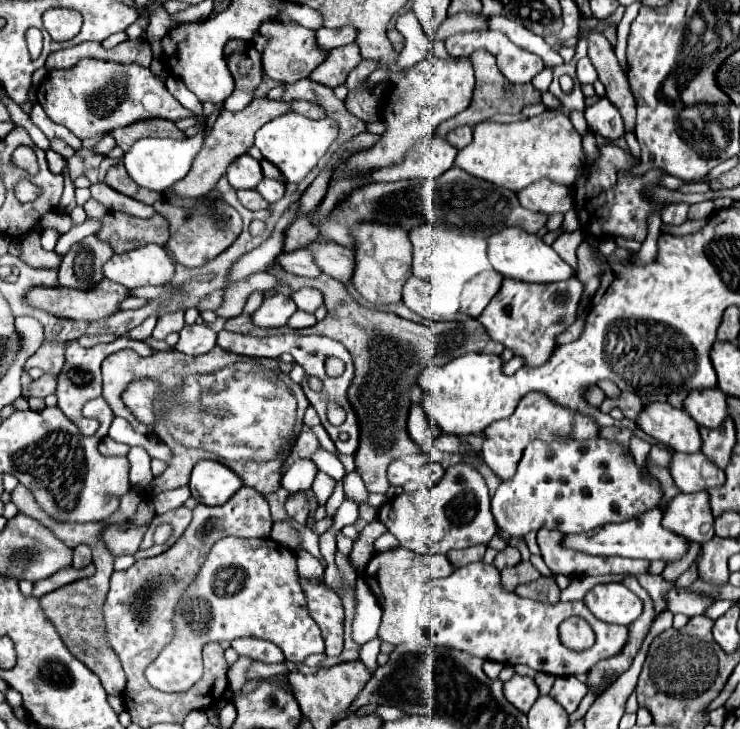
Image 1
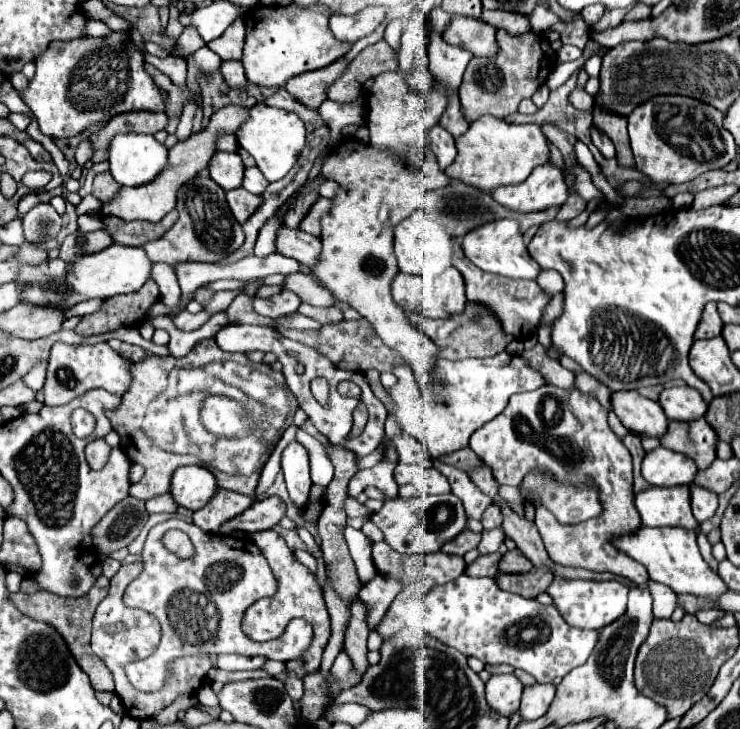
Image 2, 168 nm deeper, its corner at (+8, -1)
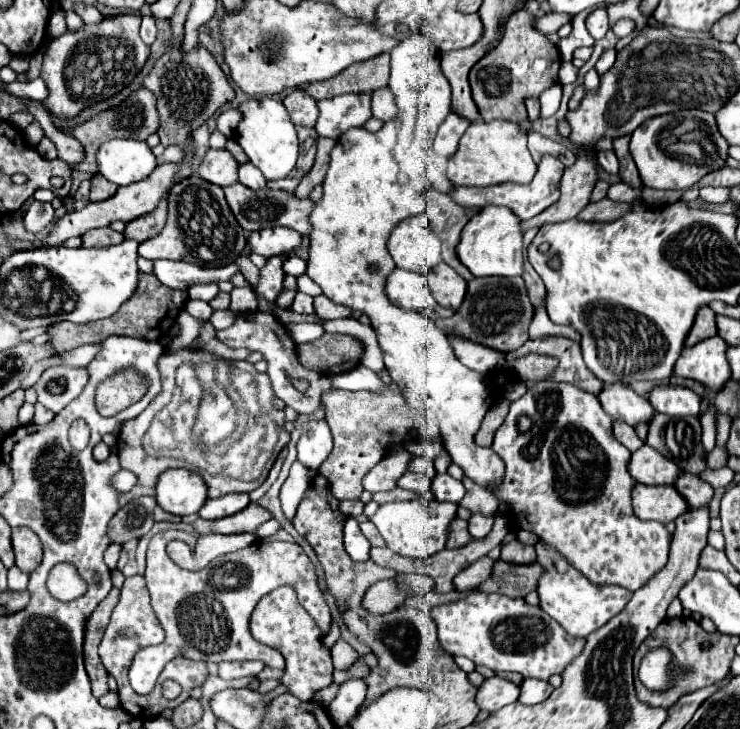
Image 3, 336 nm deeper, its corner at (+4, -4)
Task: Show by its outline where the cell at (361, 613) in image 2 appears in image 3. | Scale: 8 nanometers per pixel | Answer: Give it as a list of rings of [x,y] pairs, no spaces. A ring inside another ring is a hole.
[[[381,580],[365,592],[361,606],[367,612],[393,612],[405,598],[407,594],[401,592],[393,580]]]

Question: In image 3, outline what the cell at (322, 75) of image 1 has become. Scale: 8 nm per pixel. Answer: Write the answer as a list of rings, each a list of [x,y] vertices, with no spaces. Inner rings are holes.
[[[295,88],[291,94],[285,96],[283,100],[293,124],[303,124],[303,126],[315,126],[317,122],[317,100],[305,94],[303,88]]]

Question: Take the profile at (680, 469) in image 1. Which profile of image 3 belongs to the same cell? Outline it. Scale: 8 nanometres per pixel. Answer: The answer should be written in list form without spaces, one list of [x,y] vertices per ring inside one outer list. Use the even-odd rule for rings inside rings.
[[[643,444],[629,462],[631,476],[641,484],[675,484],[675,480],[683,474],[683,468],[673,460],[665,458],[659,450]]]

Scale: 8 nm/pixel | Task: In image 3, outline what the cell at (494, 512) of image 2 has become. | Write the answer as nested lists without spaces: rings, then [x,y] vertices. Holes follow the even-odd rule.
[[[473,514],[469,518],[469,532],[475,538],[485,538],[493,530],[495,518],[493,516],[483,516],[483,514]]]

